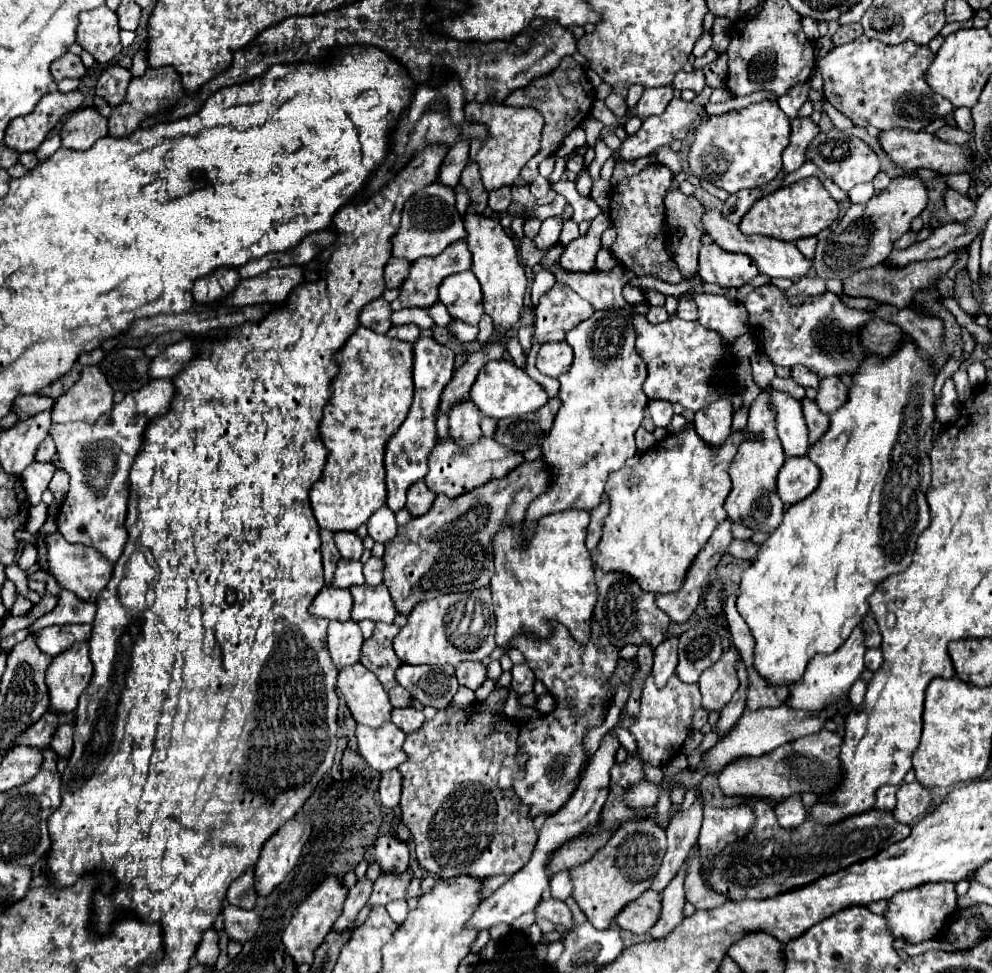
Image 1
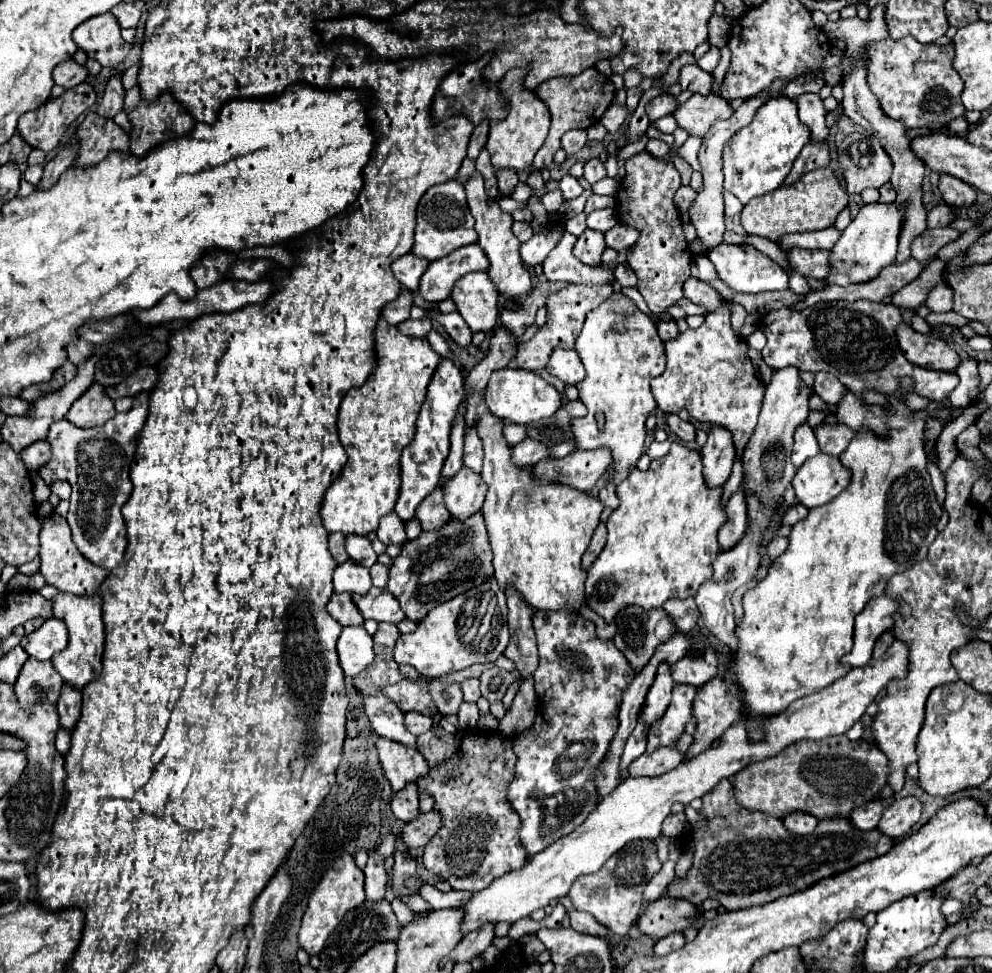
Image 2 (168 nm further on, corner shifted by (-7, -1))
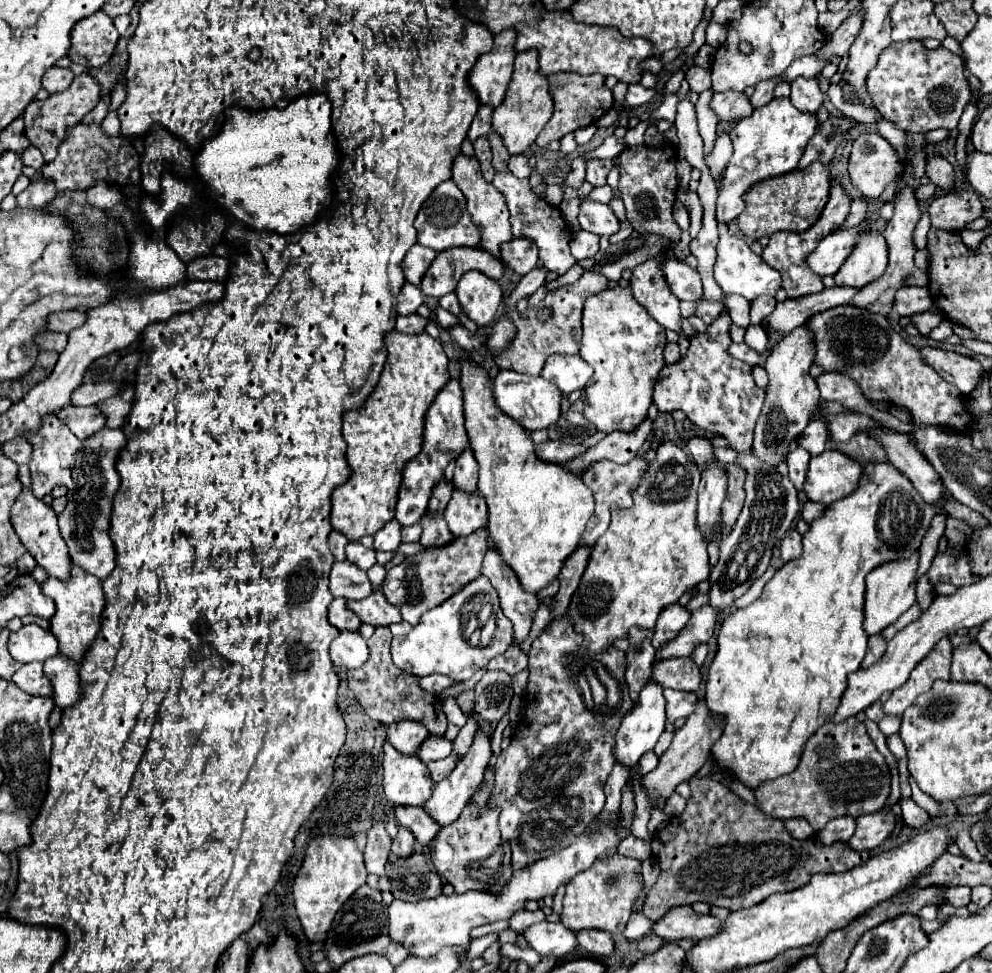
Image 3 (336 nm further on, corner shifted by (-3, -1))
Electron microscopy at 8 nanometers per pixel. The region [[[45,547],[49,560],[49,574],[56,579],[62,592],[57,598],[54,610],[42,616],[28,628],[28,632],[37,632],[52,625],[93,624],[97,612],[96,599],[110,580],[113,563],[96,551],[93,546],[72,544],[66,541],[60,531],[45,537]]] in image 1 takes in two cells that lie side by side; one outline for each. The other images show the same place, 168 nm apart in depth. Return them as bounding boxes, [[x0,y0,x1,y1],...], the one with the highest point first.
[[45,531,113,603],[28,589,97,632]]

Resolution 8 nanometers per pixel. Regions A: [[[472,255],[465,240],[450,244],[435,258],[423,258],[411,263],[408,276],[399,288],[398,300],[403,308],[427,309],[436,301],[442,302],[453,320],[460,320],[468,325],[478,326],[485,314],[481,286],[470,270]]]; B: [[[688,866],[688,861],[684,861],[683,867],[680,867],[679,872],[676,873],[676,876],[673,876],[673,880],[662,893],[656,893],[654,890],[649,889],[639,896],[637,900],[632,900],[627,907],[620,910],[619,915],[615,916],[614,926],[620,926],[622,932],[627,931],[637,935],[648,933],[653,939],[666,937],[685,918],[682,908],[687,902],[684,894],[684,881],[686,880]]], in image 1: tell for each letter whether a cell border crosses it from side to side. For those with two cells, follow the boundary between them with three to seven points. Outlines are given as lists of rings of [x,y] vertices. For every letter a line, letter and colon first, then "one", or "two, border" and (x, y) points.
A: two, border (469, 270), (466, 269), (449, 275), (437, 288), (439, 300)
B: two, border (661, 893), (657, 918), (646, 932)

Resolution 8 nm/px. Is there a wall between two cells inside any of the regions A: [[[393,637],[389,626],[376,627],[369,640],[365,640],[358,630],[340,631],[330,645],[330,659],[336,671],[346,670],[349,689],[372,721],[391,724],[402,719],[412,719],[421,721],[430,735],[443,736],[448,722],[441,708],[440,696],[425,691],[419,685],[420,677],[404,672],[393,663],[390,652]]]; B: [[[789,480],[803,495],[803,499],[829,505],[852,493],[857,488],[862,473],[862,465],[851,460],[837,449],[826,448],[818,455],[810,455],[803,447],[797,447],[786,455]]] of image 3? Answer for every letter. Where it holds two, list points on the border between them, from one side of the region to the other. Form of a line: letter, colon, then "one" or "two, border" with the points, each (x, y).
A: two, border (366, 640), (369, 651), (368, 657), (358, 667), (346, 670)
B: two, border (811, 455), (808, 460), (801, 493)

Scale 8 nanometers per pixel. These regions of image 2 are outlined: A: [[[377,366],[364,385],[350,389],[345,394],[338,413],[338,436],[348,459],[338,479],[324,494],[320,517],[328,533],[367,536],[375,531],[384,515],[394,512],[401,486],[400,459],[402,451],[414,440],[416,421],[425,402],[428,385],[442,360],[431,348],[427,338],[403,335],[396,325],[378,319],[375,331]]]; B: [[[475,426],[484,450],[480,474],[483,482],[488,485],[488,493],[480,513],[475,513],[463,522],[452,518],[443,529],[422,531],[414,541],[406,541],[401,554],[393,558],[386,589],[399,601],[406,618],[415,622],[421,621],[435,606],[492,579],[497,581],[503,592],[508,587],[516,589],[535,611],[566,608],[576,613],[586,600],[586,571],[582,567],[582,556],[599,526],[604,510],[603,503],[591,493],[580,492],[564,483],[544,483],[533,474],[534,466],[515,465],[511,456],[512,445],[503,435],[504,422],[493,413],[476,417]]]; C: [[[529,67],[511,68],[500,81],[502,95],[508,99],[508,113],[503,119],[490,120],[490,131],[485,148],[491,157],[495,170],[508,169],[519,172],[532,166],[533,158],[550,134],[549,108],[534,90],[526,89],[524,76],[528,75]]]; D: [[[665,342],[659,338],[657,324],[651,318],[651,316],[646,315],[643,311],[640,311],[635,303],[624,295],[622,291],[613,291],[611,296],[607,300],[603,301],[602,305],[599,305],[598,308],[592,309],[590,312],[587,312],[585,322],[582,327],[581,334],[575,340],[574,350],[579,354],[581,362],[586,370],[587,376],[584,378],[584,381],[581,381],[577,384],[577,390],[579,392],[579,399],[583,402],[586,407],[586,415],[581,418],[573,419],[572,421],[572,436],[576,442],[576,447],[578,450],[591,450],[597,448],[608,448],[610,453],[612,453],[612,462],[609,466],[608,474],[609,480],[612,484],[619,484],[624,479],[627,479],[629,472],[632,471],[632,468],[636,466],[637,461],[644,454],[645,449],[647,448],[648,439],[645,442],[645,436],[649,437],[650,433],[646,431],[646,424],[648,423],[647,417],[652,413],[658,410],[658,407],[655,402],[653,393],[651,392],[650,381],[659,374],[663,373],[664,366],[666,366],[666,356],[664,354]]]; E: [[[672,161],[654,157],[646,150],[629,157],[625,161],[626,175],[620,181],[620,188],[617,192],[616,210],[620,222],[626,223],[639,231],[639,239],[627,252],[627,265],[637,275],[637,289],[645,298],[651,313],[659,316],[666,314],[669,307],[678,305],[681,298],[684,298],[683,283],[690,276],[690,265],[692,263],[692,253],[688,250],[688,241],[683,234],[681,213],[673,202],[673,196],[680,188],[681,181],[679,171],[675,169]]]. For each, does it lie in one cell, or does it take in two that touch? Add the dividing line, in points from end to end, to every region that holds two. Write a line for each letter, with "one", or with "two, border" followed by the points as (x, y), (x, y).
A: one
B: two, border (480, 513), (484, 518), (488, 536), (487, 540), (492, 554), (491, 567), (493, 578)
C: one
D: one
E: one

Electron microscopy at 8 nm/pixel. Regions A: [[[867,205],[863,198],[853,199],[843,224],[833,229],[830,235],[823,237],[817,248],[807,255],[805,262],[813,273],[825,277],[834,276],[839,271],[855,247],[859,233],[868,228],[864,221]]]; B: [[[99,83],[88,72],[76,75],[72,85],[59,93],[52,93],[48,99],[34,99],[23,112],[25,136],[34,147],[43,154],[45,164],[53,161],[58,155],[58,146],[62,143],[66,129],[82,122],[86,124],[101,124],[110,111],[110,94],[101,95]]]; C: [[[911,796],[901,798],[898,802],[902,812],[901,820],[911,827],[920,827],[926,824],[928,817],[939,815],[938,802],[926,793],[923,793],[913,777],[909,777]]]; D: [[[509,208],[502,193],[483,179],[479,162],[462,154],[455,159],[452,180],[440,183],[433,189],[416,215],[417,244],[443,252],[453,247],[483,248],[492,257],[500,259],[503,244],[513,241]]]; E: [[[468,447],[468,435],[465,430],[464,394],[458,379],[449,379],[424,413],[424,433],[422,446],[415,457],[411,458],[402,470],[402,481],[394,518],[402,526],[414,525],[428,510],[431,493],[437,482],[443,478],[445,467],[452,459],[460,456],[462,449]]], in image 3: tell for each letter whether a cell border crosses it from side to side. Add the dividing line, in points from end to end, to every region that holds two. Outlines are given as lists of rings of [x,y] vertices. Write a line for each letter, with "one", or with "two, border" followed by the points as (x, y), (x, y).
A: two, border (864, 221), (861, 221), (856, 226), (842, 228), (833, 232)
B: two, border (101, 95), (93, 108), (82, 121)
C: two, border (910, 796), (919, 806), (928, 816)
D: two, border (453, 180), (464, 196), (465, 208), (471, 221), (478, 228), (480, 245)
E: one

